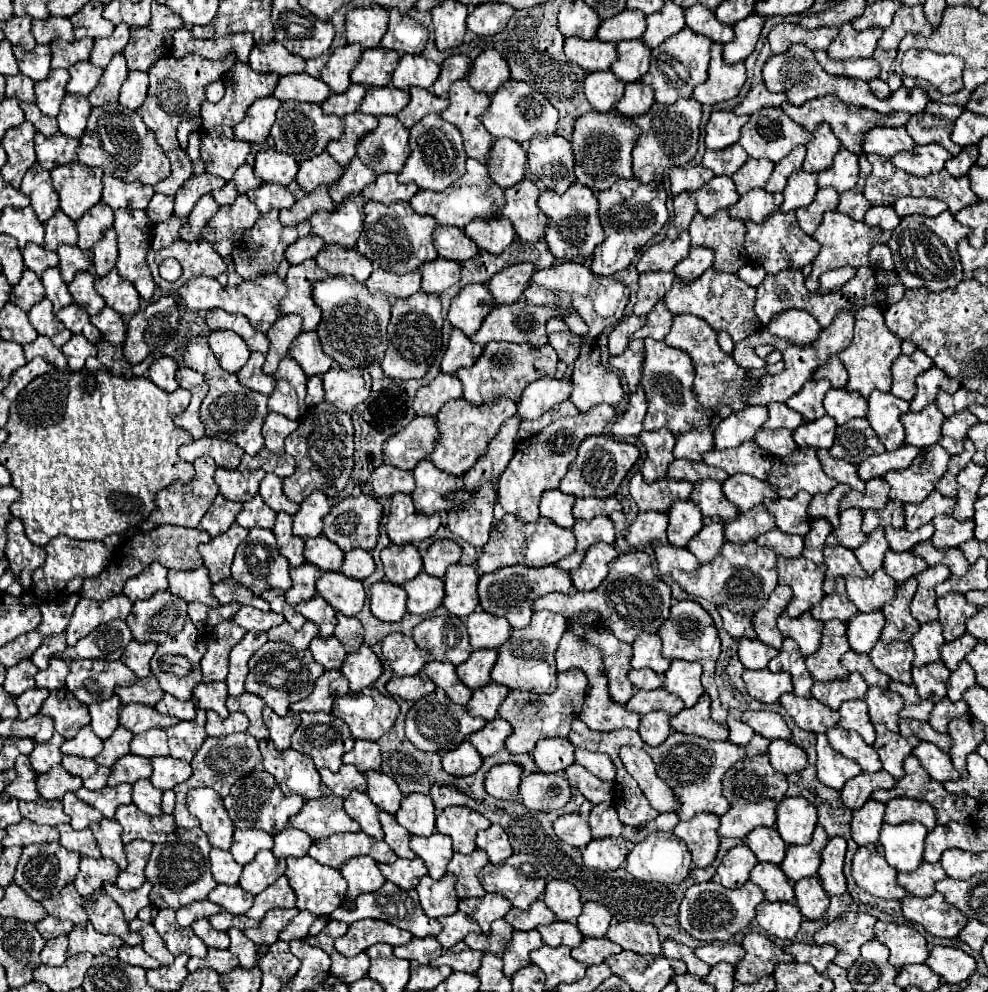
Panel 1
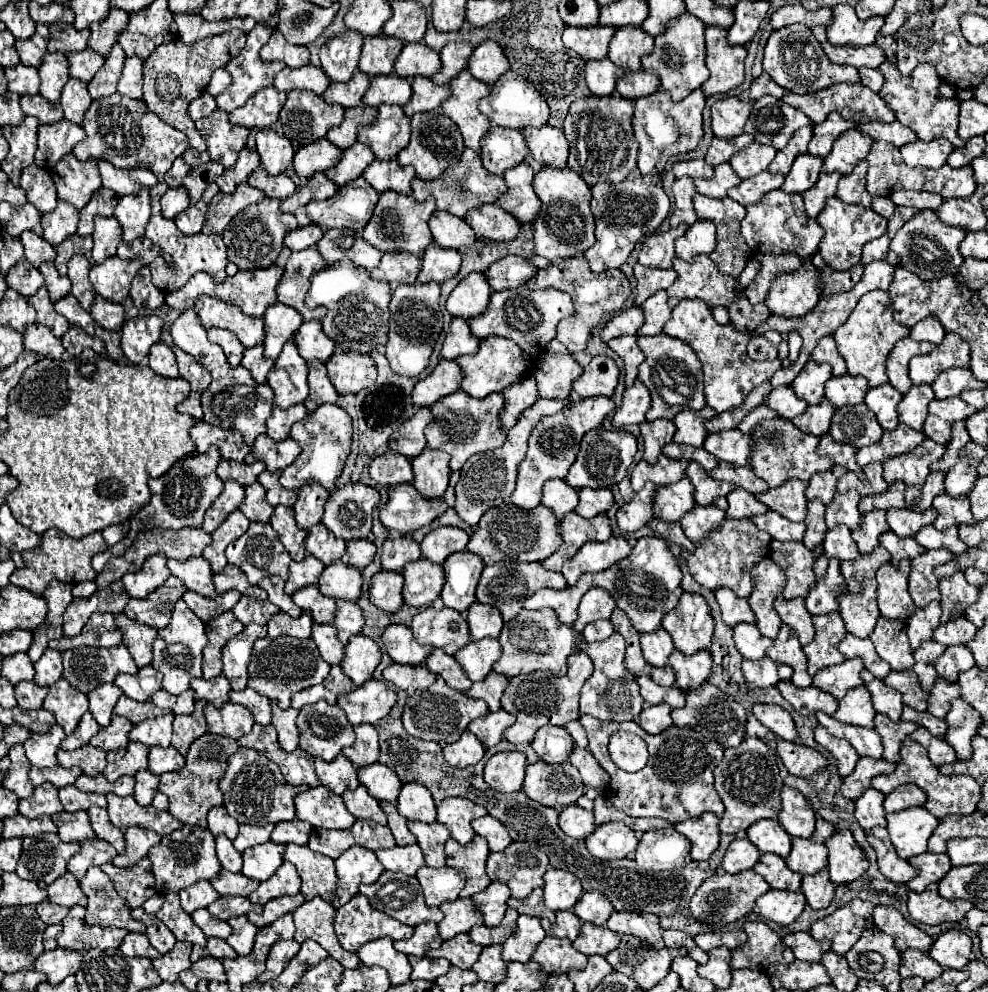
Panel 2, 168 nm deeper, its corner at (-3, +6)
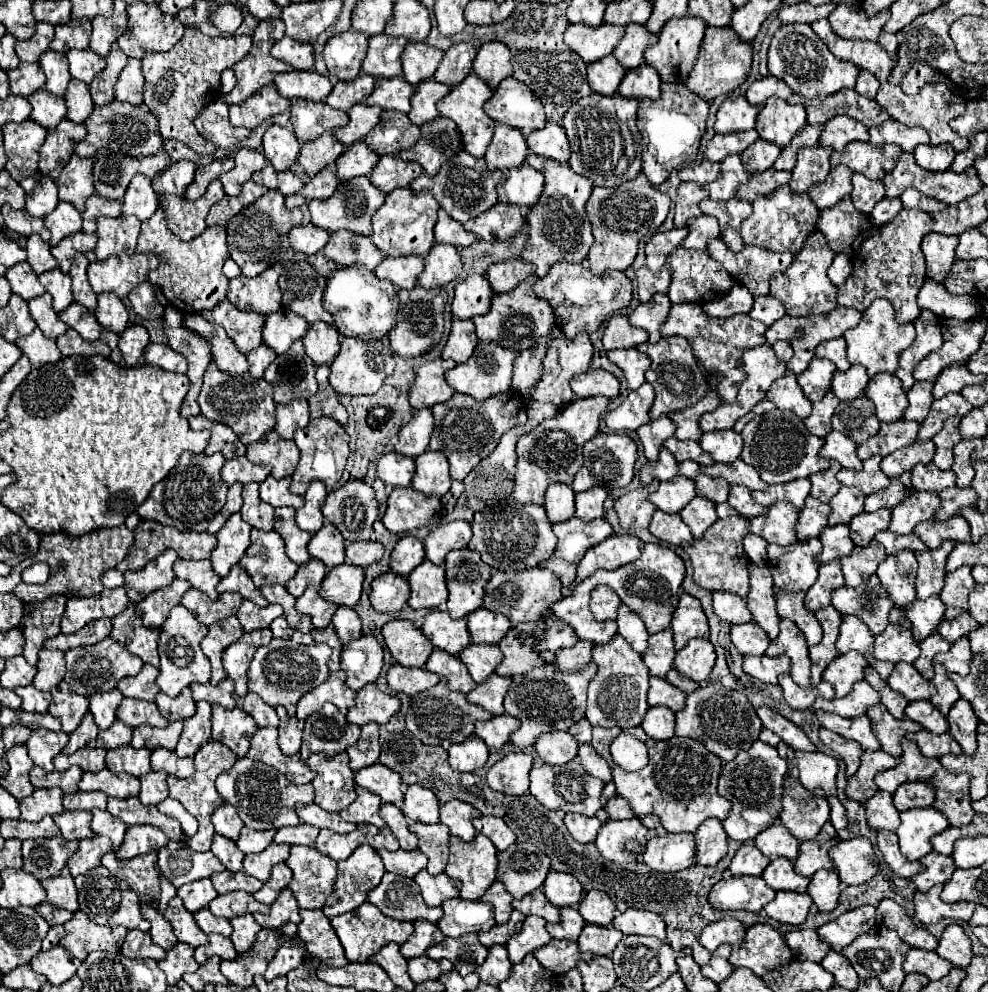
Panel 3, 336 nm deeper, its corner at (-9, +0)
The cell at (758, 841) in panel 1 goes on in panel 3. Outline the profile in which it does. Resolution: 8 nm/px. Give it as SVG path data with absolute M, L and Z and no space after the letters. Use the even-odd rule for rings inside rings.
M773 823L765 831L761 831L755 837L755 847L761 849L769 859L787 857L789 861L795 861L799 855L799 841L781 823Z

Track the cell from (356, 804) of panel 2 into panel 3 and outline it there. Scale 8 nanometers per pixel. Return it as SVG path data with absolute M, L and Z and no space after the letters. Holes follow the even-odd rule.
M355 787L355 793L357 793L357 799L349 807L345 807L339 815L349 823L371 823L375 827L383 827L385 821L379 817L381 799L365 791L363 787Z

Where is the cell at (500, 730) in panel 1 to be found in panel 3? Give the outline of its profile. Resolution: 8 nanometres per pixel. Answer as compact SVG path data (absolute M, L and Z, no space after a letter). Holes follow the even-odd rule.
M503 713L499 717L491 717L489 721L477 721L475 735L481 737L491 751L495 751L495 749L501 749L509 741L509 735L517 727L519 727L519 719Z

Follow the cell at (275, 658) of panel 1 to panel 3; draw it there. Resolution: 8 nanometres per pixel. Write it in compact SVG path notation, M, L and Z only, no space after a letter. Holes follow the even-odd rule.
M271 639L267 645L257 649L257 653L249 665L249 671L247 671L249 691L257 693L271 707L283 705L287 709L287 713L293 717L297 701L327 679L329 655L331 655L331 647L327 647L323 643L299 645L299 643L285 641L285 639Z

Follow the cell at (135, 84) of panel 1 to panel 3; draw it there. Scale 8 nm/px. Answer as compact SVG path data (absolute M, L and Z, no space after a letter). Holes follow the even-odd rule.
M129 59L125 69L121 71L117 83L115 83L115 97L121 101L127 101L131 105L143 103L143 75L141 75L141 61Z

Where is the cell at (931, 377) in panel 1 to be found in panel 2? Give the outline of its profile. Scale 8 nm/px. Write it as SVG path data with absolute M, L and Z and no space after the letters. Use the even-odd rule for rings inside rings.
M945 333L945 339L941 345L929 353L929 355L919 355L911 357L909 361L909 377L913 385L921 383L933 383L935 377L951 367L969 367L969 349L967 343L955 337L953 333Z

